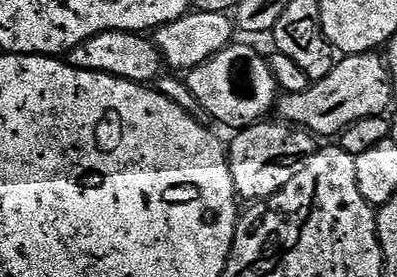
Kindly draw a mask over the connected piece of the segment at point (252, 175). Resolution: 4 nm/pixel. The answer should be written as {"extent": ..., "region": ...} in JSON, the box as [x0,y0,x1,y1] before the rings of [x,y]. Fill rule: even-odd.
{"extent":[227,120,317,204],"region":[[[264,120],[238,131],[229,142],[227,163],[233,176],[236,195],[244,203],[254,204],[281,192],[309,160],[313,160],[317,149],[316,135],[302,126],[293,126],[282,120]]]}

